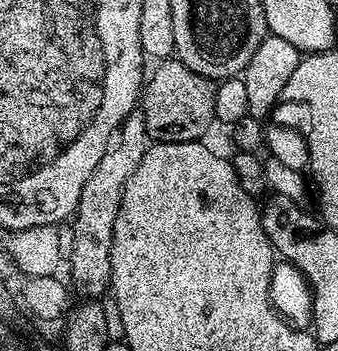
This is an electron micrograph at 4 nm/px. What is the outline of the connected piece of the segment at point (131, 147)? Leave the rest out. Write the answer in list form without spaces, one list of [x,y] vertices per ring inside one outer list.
[[[134,111],[118,127],[114,141],[99,159],[98,165],[95,165],[95,170],[87,179],[86,185],[83,185],[83,192],[80,193],[72,220],[74,223],[71,239],[71,273],[78,289],[86,298],[100,298],[99,295],[104,291],[106,294],[108,290],[111,241],[114,237],[114,223],[122,201],[123,189],[148,148],[145,116],[142,112]]]

